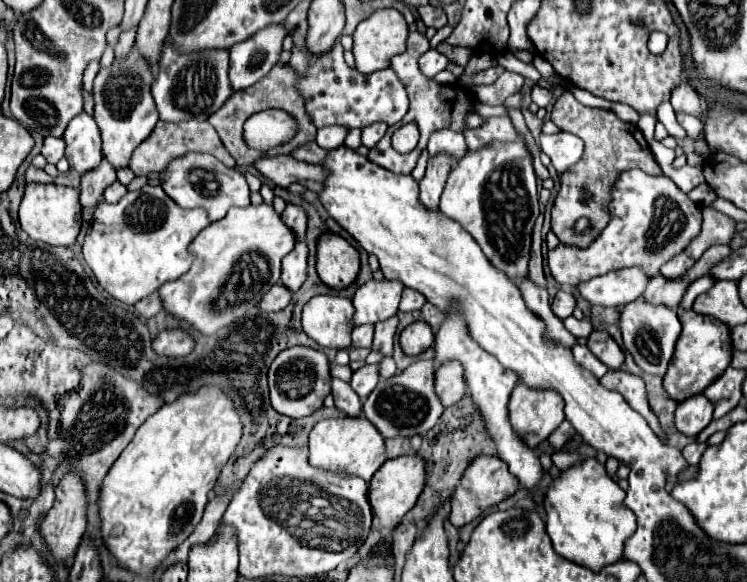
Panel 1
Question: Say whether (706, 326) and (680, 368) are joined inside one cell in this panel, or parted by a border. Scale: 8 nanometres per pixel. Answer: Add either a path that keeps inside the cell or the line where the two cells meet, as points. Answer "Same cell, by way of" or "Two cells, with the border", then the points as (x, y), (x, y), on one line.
Same cell, by way of (693, 349)

